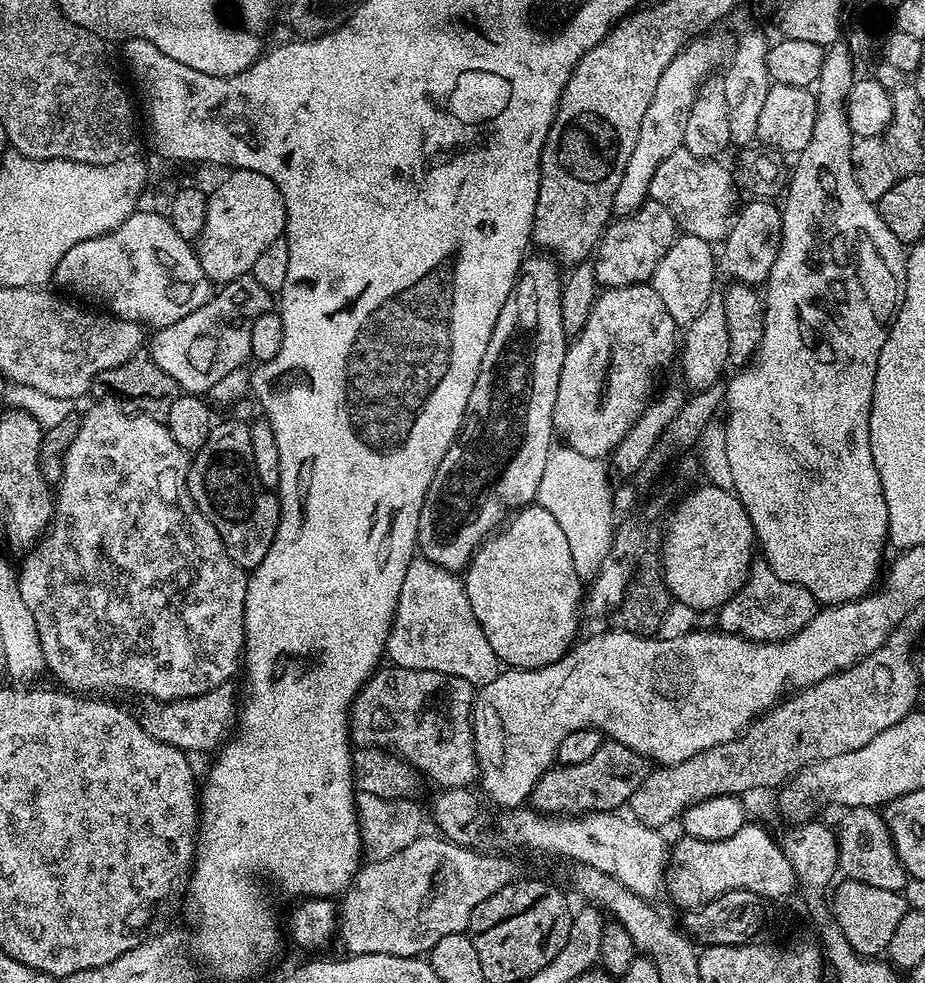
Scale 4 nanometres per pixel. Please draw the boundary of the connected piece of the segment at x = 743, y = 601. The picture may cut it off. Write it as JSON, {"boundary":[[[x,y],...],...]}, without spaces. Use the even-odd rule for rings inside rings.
{"boundary":[[[756,558],[748,569],[748,580],[718,609],[718,628],[733,636],[742,636],[745,640],[779,642],[806,627],[816,617],[817,611],[818,601],[812,597],[810,590],[782,582],[782,578],[770,570],[764,559]]]}

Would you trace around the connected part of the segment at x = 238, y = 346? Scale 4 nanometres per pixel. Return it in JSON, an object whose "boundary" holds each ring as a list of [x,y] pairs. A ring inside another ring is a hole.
{"boundary":[[[251,273],[231,280],[230,283],[217,289],[208,303],[200,306],[178,323],[157,329],[153,333],[155,336],[152,346],[148,349],[152,360],[156,365],[161,366],[166,374],[170,374],[174,378],[183,393],[199,396],[211,393],[213,386],[217,385],[222,378],[235,369],[243,367],[251,359],[251,331],[257,318],[271,311],[270,300],[272,300],[272,294],[258,285]]]}

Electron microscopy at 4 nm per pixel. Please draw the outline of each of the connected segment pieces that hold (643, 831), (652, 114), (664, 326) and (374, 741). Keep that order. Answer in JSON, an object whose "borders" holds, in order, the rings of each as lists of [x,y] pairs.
{"borders":[[[[528,806],[505,811],[503,815],[500,828],[505,838],[516,844],[525,844],[536,852],[549,852],[564,860],[577,860],[577,865],[600,870],[645,898],[653,898],[659,892],[661,895],[665,887],[666,869],[670,863],[669,845],[664,845],[657,829],[648,828],[627,815],[616,812],[545,814]]],[[[708,38],[691,40],[658,80],[658,90],[654,90],[654,98],[650,98],[650,106],[646,109],[646,118],[642,118],[642,130],[638,130],[638,142],[634,142],[634,154],[630,154],[630,162],[626,162],[622,182],[618,182],[618,190],[614,194],[612,210],[617,217],[628,216],[644,205],[649,199],[651,180],[659,164],[674,154],[674,150],[684,147],[687,116],[704,84],[703,80],[711,74],[715,60],[716,52]]],[[[651,283],[631,284],[625,288],[610,288],[601,291],[596,297],[594,306],[590,310],[590,318],[586,318],[586,326],[568,345],[568,352],[564,356],[562,362],[562,374],[558,378],[558,398],[554,398],[554,410],[552,411],[552,427],[555,435],[560,436],[567,447],[578,450],[578,454],[586,454],[587,456],[595,456],[604,458],[615,453],[616,447],[622,442],[622,438],[626,438],[626,434],[634,426],[634,422],[638,422],[638,418],[646,411],[650,401],[653,399],[656,388],[656,375],[667,366],[673,363],[674,357],[678,352],[678,326],[674,322],[674,318],[670,318],[670,313],[666,311],[666,305],[662,303],[662,298],[658,298],[656,291],[652,289]]],[[[387,667],[373,672],[372,677],[352,699],[352,708],[348,711],[348,735],[351,743],[357,749],[385,749],[399,756],[423,777],[429,776],[437,784],[437,789],[468,788],[475,785],[480,768],[476,764],[475,739],[472,737],[473,685],[457,676],[444,676],[434,670]]]]}

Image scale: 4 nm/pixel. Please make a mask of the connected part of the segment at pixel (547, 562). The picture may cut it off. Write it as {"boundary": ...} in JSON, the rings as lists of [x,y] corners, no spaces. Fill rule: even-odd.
{"boundary":[[[533,502],[519,509],[506,526],[489,536],[473,554],[462,579],[470,598],[470,610],[474,610],[474,618],[478,618],[482,634],[486,634],[486,642],[490,642],[494,654],[505,665],[541,668],[561,660],[577,639],[576,619],[582,608],[582,577],[578,570],[574,570],[574,558],[570,558],[566,534],[562,534],[554,514],[541,504]]]}

